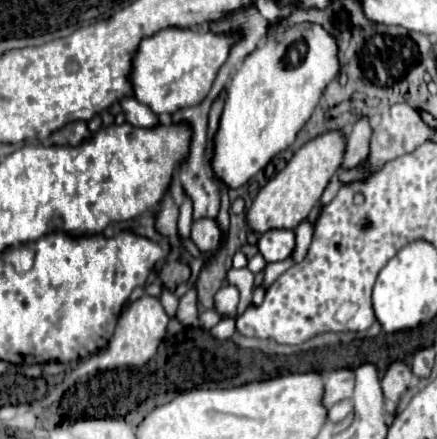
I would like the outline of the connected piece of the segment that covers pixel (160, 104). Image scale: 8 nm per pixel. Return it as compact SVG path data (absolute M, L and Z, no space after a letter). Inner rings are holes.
M166 27L152 37L144 37L132 57L132 69L128 75L134 97L148 105L156 115L198 105L208 95L220 67L230 55L230 49L240 41L240 31L212 33L198 27Z

